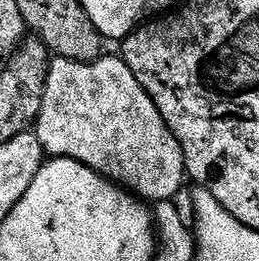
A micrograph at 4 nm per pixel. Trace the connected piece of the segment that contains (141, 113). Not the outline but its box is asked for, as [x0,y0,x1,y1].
[35,55,187,203]

